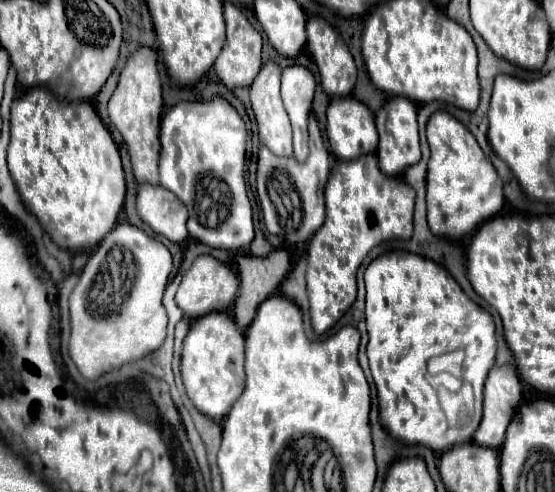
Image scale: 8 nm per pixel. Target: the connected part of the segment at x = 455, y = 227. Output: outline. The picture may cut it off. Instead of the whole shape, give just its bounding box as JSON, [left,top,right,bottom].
[426,111,504,239]

